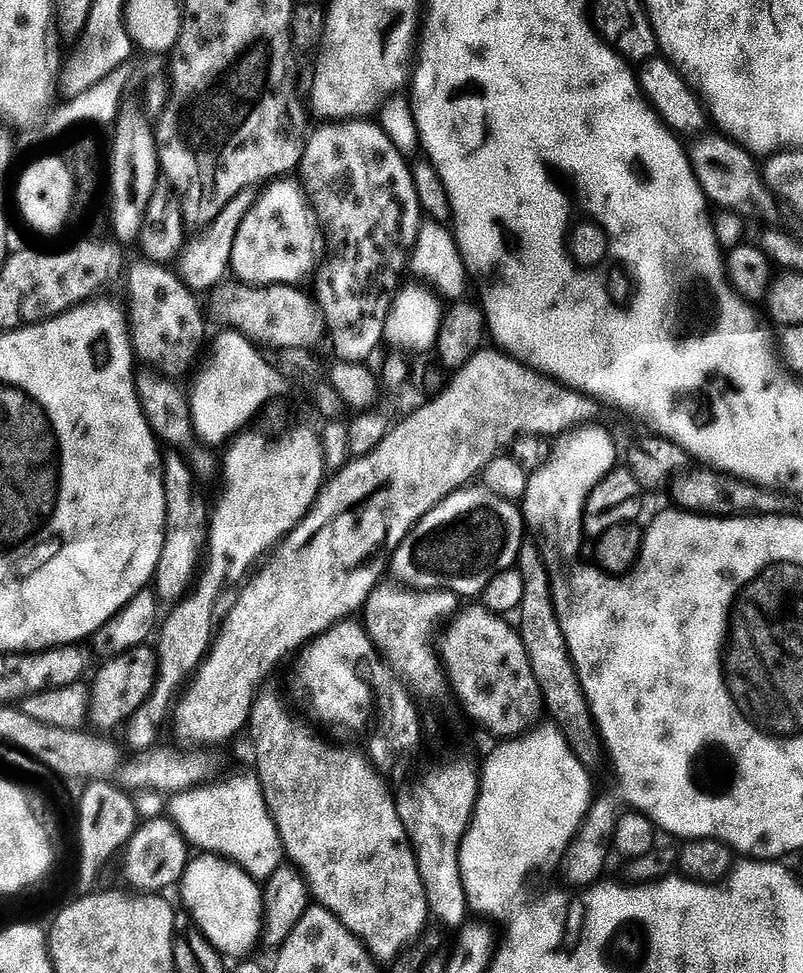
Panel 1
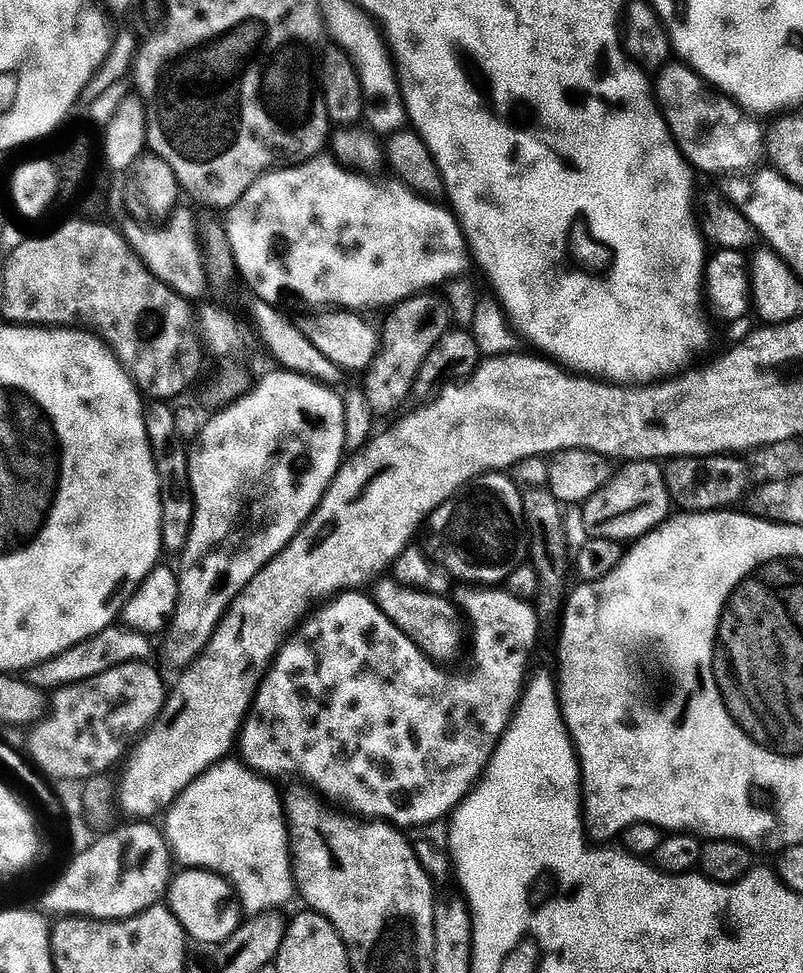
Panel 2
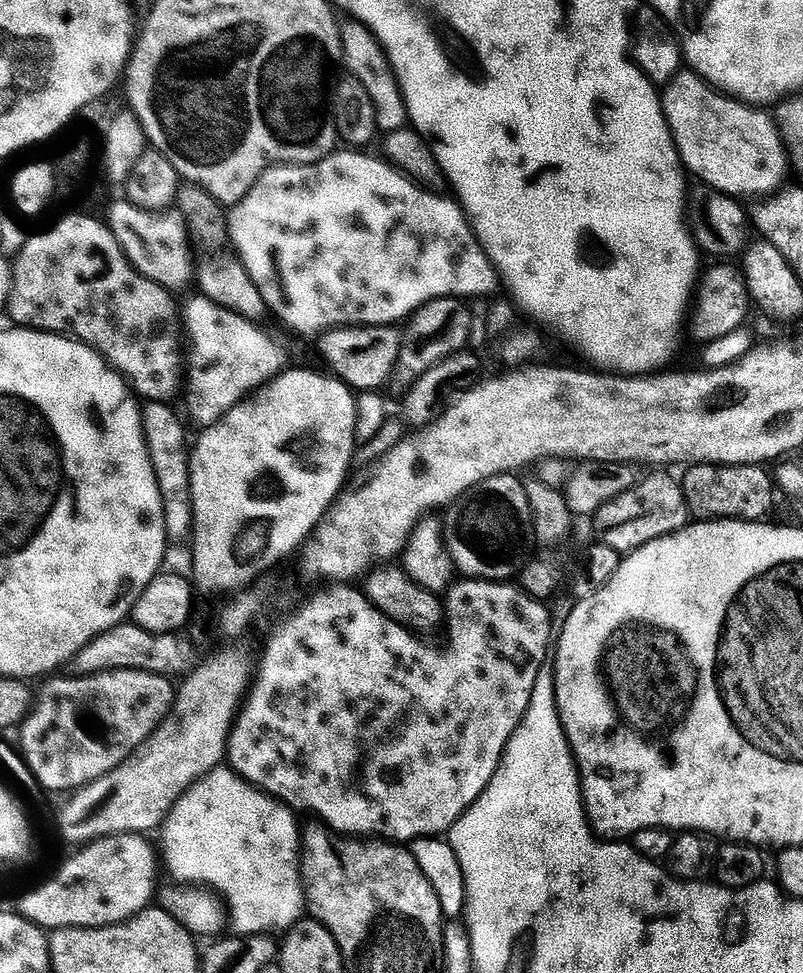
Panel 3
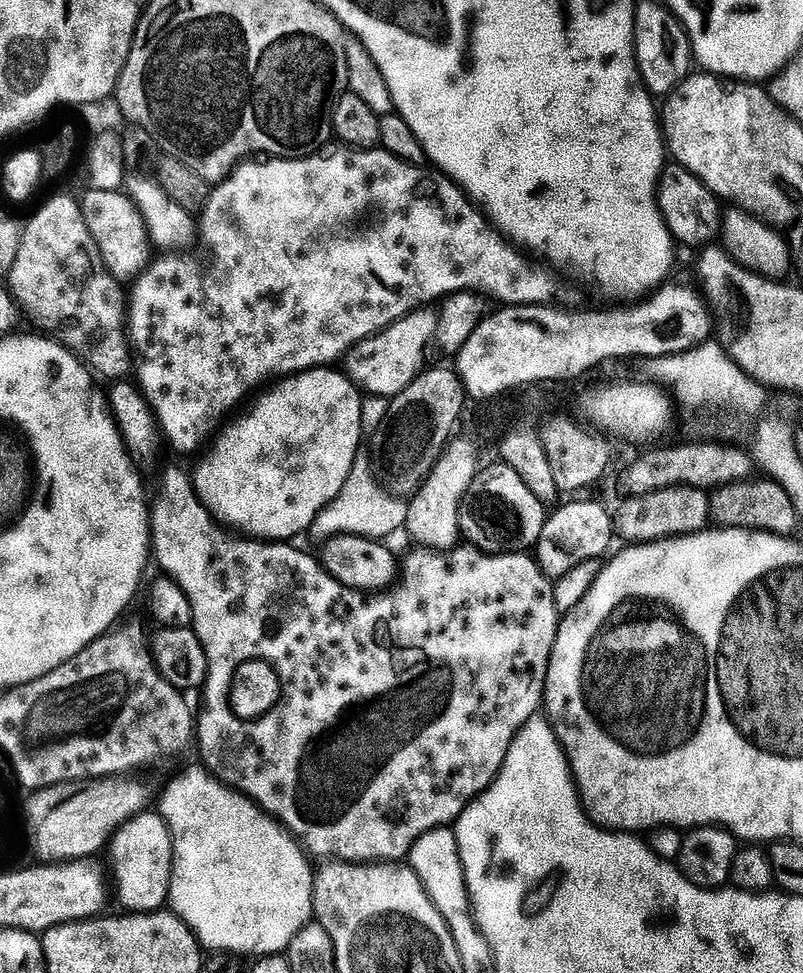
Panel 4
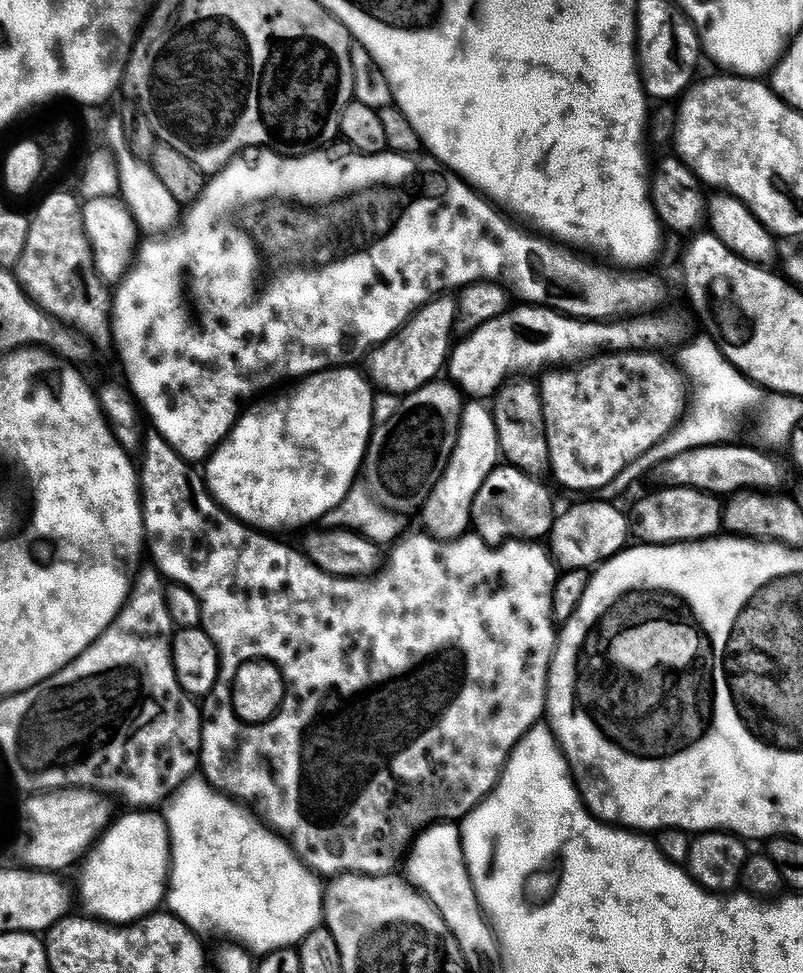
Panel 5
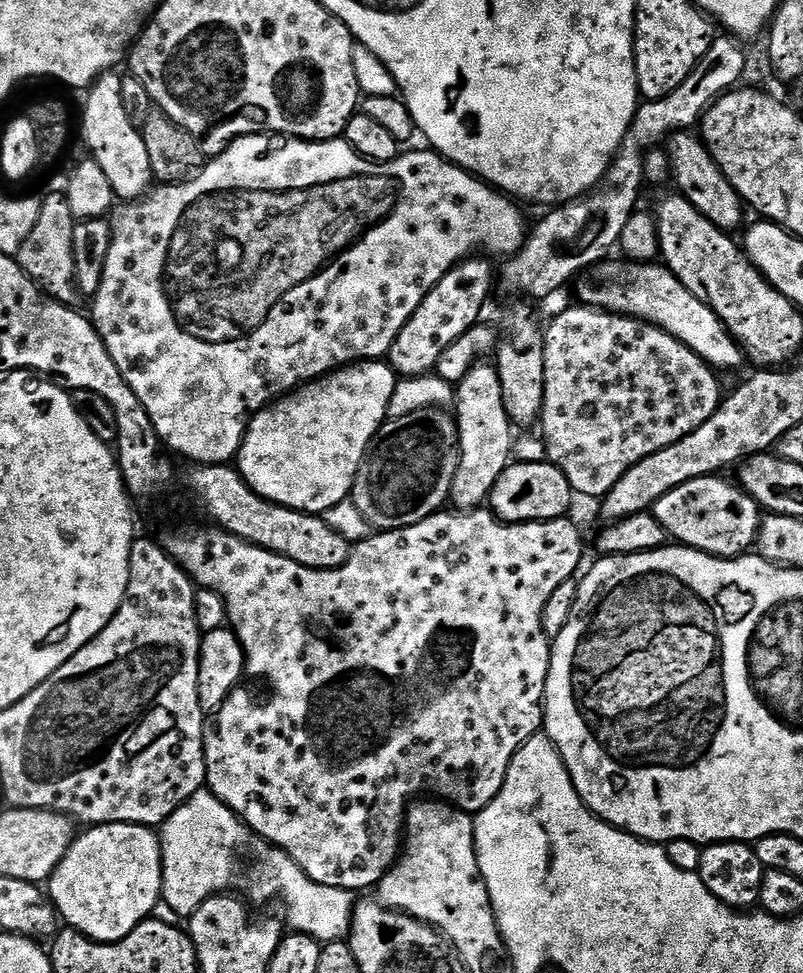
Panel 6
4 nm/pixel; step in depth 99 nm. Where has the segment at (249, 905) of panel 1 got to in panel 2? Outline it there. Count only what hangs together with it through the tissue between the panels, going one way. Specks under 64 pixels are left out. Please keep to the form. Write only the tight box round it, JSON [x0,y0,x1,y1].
[166,868,242,944]

